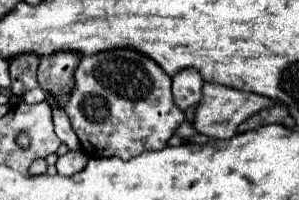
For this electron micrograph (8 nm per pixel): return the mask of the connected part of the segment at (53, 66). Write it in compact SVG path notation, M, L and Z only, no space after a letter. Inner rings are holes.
M55 53L55 57L43 57L37 69L39 87L53 95L57 107L65 107L75 87L75 69L81 57L77 53Z

